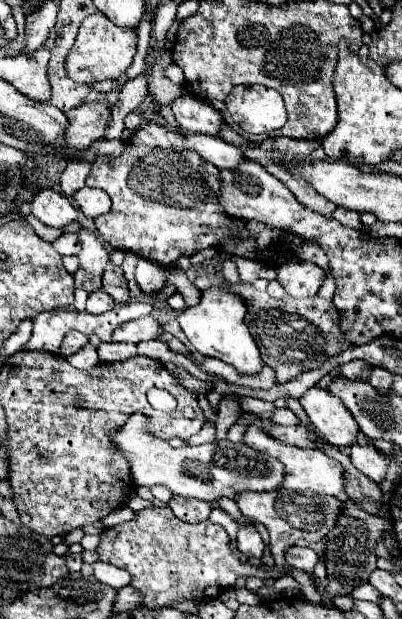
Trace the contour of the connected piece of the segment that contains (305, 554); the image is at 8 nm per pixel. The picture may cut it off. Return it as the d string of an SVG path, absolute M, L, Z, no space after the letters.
M290 547L290 549L286 551L286 561L288 561L292 567L296 567L296 569L306 571L308 575L314 573L314 567L316 567L318 559L320 559L320 557L318 557L316 551L310 549L310 547Z

